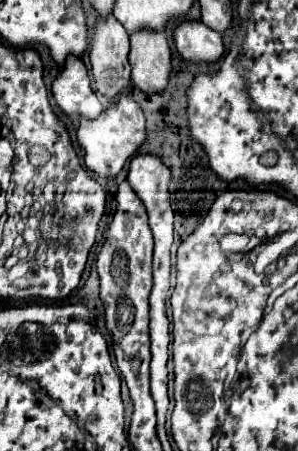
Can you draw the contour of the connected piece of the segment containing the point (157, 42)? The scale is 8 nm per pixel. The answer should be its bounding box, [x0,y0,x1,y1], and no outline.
[130,31,172,95]

